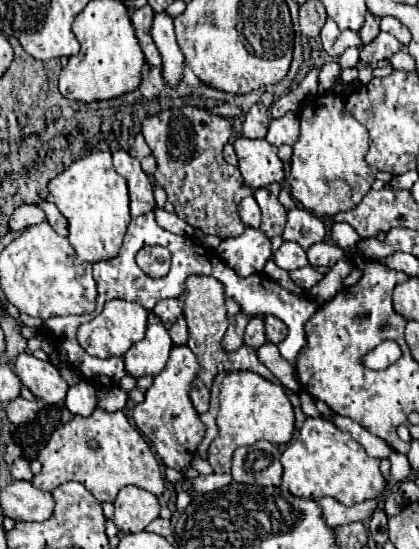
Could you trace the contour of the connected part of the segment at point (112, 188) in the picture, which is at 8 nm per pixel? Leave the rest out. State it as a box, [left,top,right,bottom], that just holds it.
[48,151,130,265]

